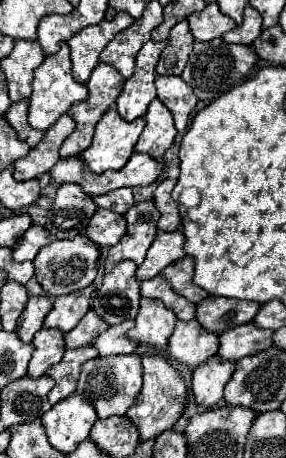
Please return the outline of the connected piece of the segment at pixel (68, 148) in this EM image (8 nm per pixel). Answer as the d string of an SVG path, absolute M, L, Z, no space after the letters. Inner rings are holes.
M98 63L98 65L94 67L94 71L92 71L92 75L90 75L90 81L88 81L88 85L86 85L86 87L88 87L88 99L70 107L70 115L72 115L74 121L76 121L76 129L74 129L74 133L62 143L62 147L60 147L60 157L64 157L64 159L66 159L66 157L80 157L82 151L90 147L92 137L94 137L94 127L96 127L96 123L100 121L100 117L102 117L110 107L114 107L114 103L116 103L116 99L118 99L118 95L120 95L120 91L122 91L122 85L124 85L124 77L122 77L114 67L110 67L110 65L106 65L106 63Z

